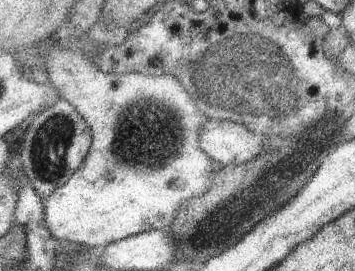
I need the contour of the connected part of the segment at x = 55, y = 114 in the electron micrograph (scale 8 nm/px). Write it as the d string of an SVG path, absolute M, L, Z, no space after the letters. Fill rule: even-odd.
M64 98L34 118L34 122L22 137L17 152L23 160L25 174L43 202L58 188L63 187L81 168L84 158L90 152L92 135L89 122Z

